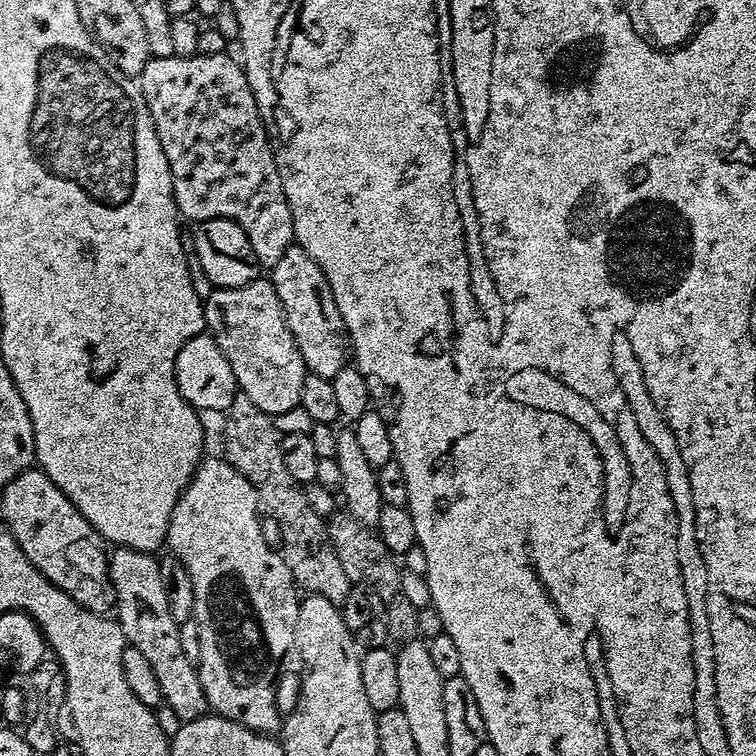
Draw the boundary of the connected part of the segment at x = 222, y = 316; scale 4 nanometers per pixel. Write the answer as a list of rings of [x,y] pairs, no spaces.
[[[257,278],[241,288],[216,288],[203,301],[207,331],[230,362],[236,387],[258,410],[274,417],[299,405],[304,359],[286,326],[271,279]]]

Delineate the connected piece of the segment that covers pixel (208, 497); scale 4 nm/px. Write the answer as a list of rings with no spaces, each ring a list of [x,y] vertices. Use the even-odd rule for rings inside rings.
[[[216,455],[217,457],[210,456],[201,459],[200,465],[196,468],[196,473],[192,475],[192,481],[185,486],[184,493],[178,498],[178,502],[170,514],[170,526],[168,527],[166,544],[167,547],[172,547],[169,548],[171,555],[177,556],[186,566],[186,570],[192,579],[192,585],[194,586],[194,610],[192,614],[200,631],[198,671],[200,673],[200,681],[202,682],[202,690],[208,699],[209,709],[215,715],[225,716],[226,719],[238,722],[255,732],[276,734],[282,728],[282,711],[280,712],[279,706],[276,705],[276,675],[280,672],[280,663],[287,658],[288,652],[290,656],[296,642],[296,623],[298,622],[301,597],[299,595],[296,596],[298,585],[293,580],[283,555],[273,545],[272,549],[268,545],[267,538],[264,537],[264,528],[260,525],[262,505],[260,497],[256,495],[254,486],[250,486],[248,479],[240,474],[234,466],[228,464],[227,460],[221,458],[219,455]]]

